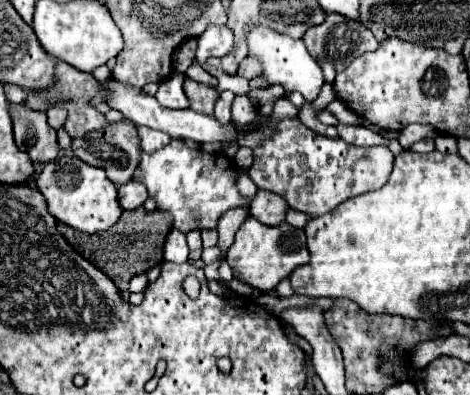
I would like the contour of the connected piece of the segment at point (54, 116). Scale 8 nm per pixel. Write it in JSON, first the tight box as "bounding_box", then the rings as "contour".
{"bounding_box":[46,108,66,130],"contour":[[[50,108],[50,110],[46,112],[46,116],[48,116],[50,128],[60,130],[62,124],[64,124],[64,118],[66,118],[66,110],[64,110],[64,108]]]}

